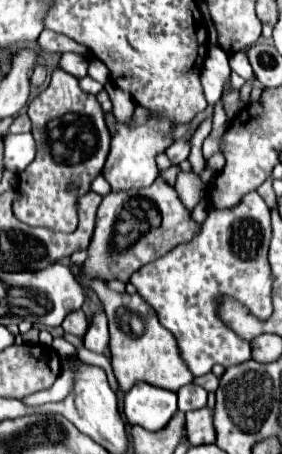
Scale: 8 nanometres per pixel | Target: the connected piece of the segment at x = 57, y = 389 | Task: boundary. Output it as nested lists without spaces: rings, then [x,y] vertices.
[[[62,367],[62,373],[58,375],[56,383],[48,389],[48,391],[38,391],[38,393],[32,393],[28,397],[22,399],[24,405],[46,405],[46,403],[56,403],[56,401],[62,401],[64,395],[68,395],[74,387],[74,373],[72,369],[68,367]]]

